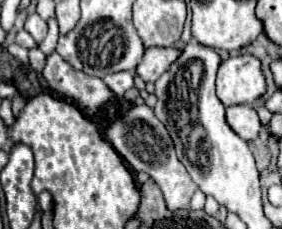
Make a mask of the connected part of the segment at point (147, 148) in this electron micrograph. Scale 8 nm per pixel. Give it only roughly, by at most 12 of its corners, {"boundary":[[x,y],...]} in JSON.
{"boundary":[[147,104],[103,130],[135,172],[159,184],[169,210],[197,186]]}

